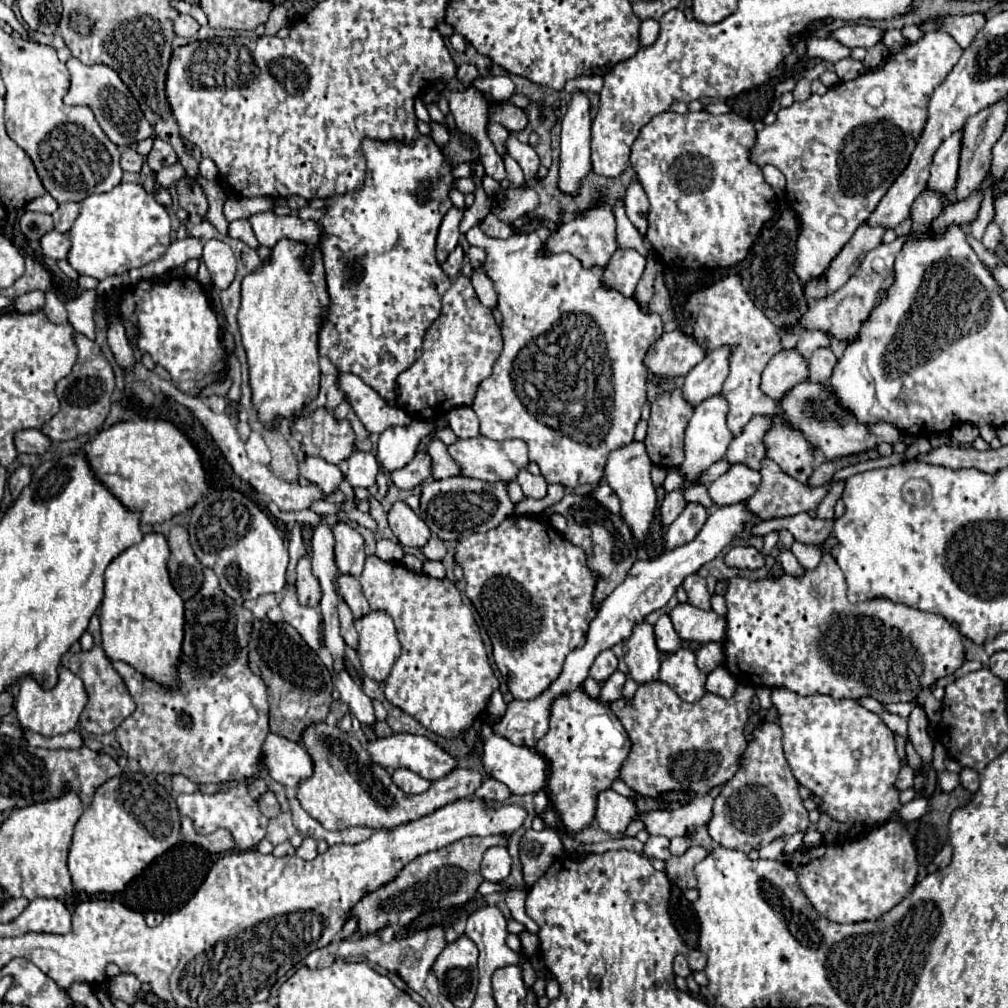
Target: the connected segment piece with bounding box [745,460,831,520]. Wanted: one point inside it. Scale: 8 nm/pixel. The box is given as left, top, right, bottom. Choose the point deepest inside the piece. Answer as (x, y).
(779, 496)

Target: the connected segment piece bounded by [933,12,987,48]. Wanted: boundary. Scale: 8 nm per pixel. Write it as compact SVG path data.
M973 12L973 14L963 14L963 16L939 16L933 22L939 24L941 32L951 34L961 48L969 48L977 32L985 26L987 18L981 12Z

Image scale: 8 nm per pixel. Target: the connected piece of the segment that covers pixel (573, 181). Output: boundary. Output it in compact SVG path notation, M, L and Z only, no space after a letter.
M577 90L571 94L561 132L561 172L559 188L577 194L579 180L591 170L591 116L589 98Z

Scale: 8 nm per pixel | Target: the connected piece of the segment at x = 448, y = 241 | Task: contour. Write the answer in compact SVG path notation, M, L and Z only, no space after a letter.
M469 193L465 196L465 209L457 210L455 206L445 214L443 222L441 222L441 228L439 228L439 234L437 234L437 262L443 264L445 258L449 256L449 252L457 246L457 240L461 236L459 232L459 222L463 218L463 214L475 199L474 193Z

